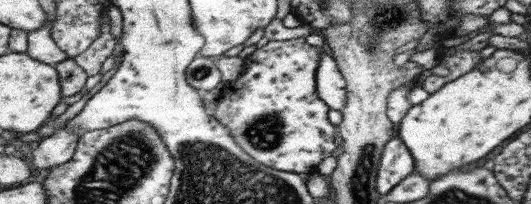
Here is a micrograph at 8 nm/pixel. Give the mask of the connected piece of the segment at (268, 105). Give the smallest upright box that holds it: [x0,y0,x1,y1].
[214,37,339,174]

